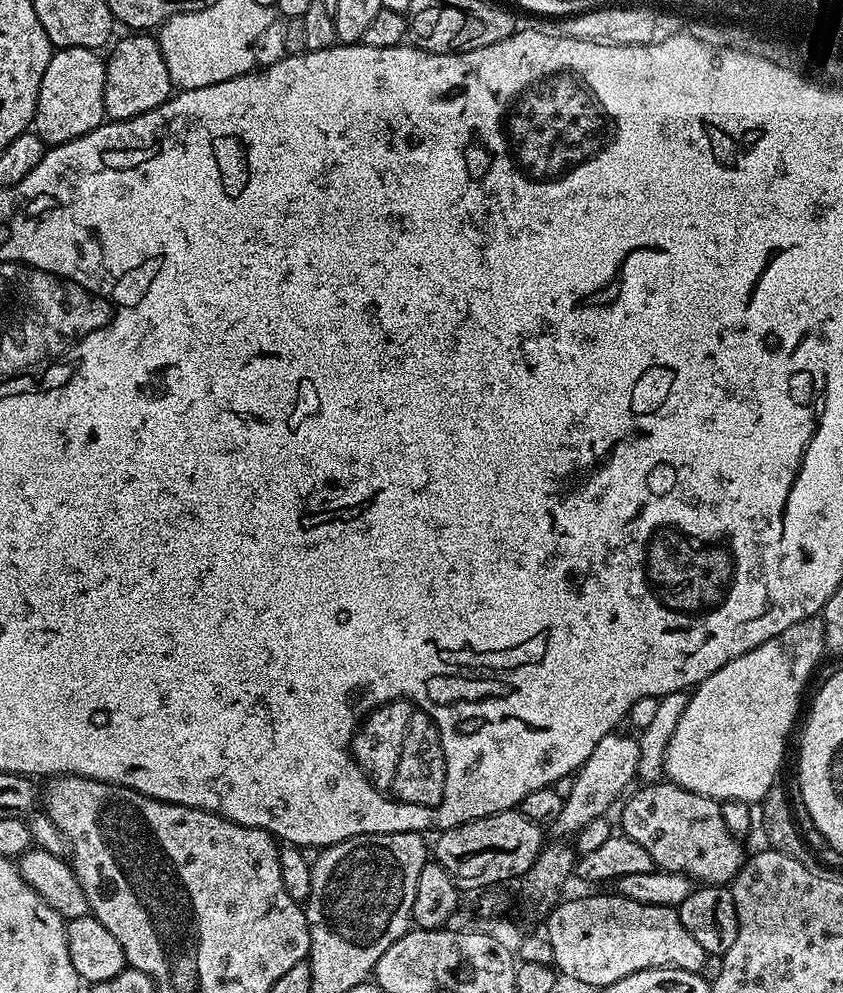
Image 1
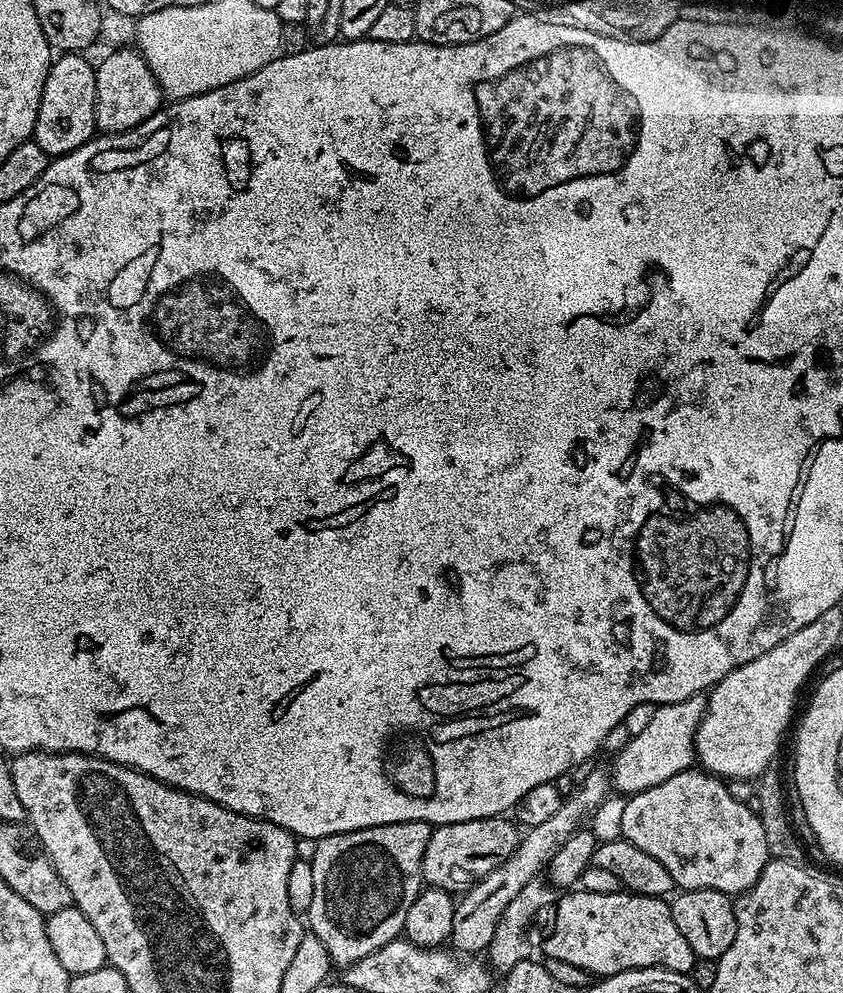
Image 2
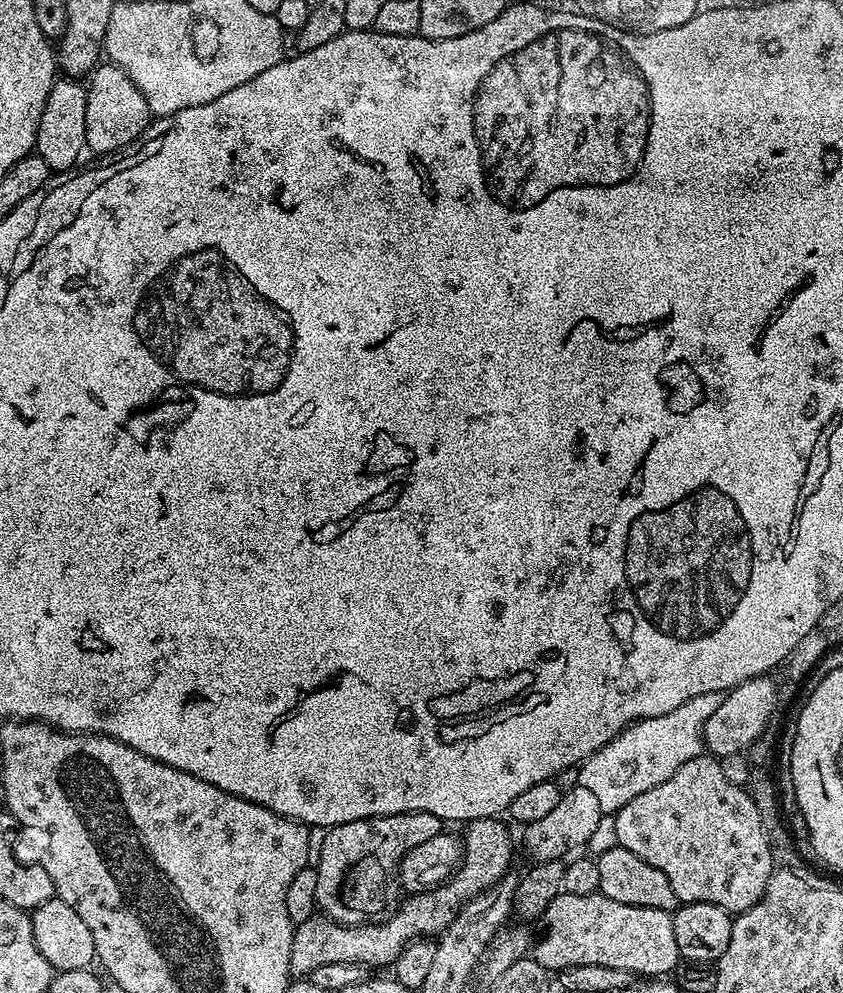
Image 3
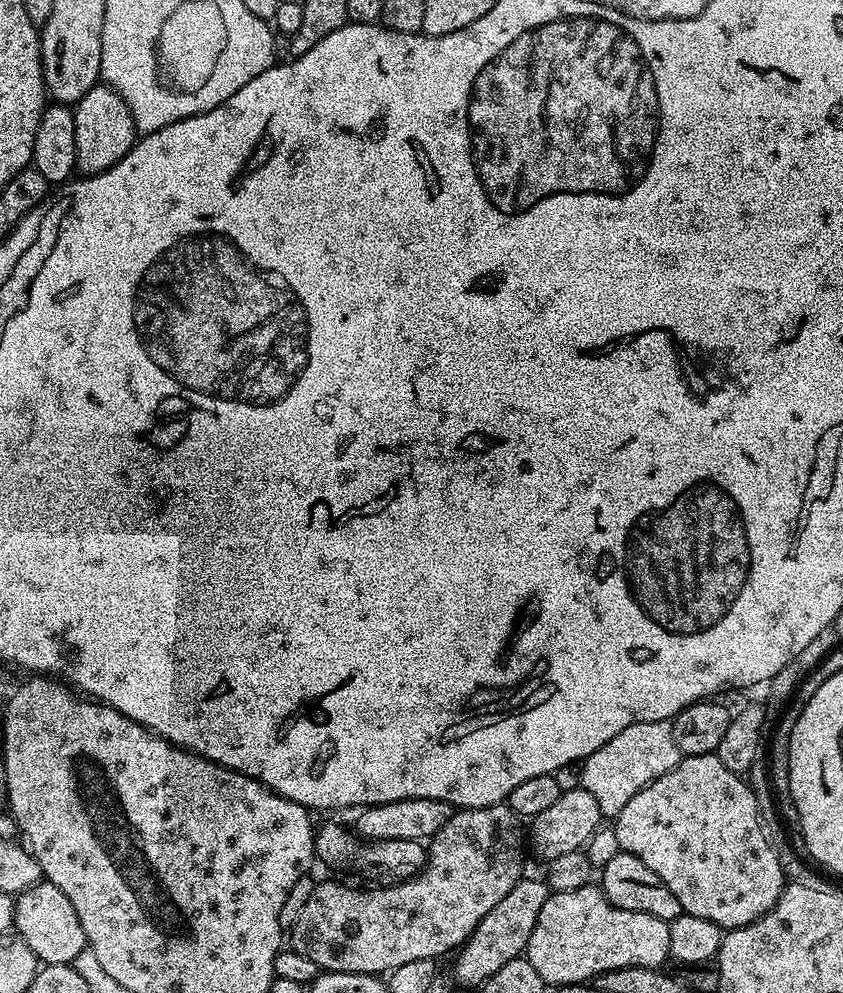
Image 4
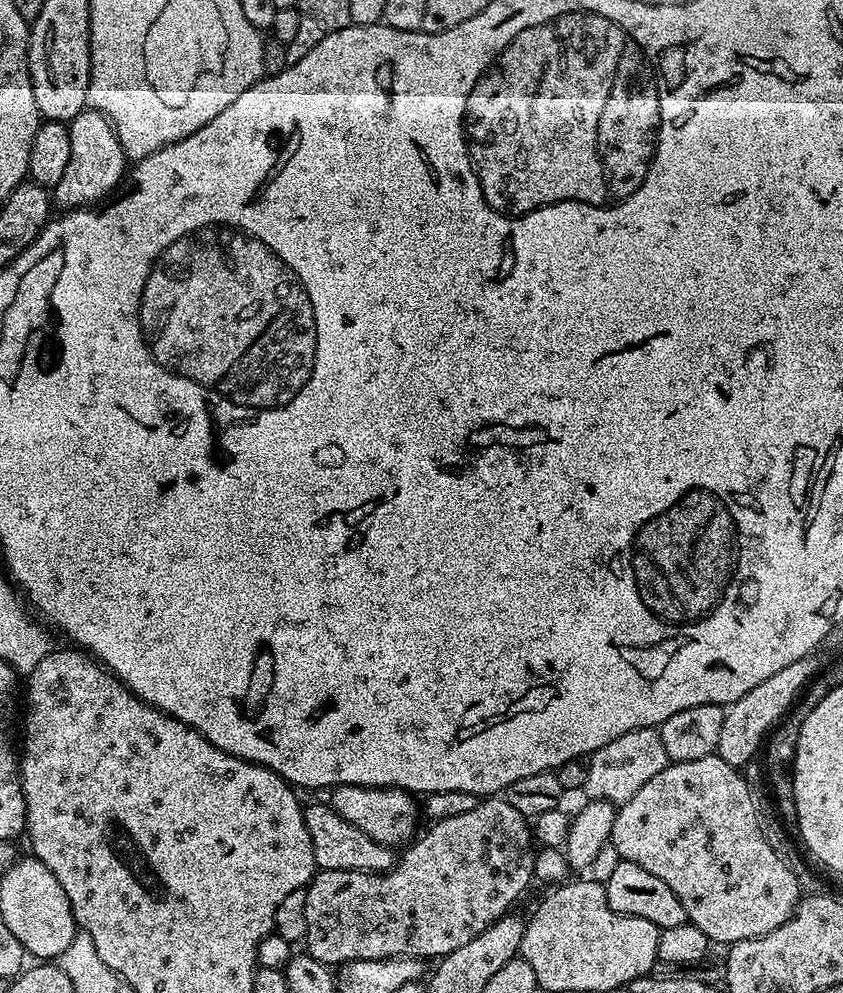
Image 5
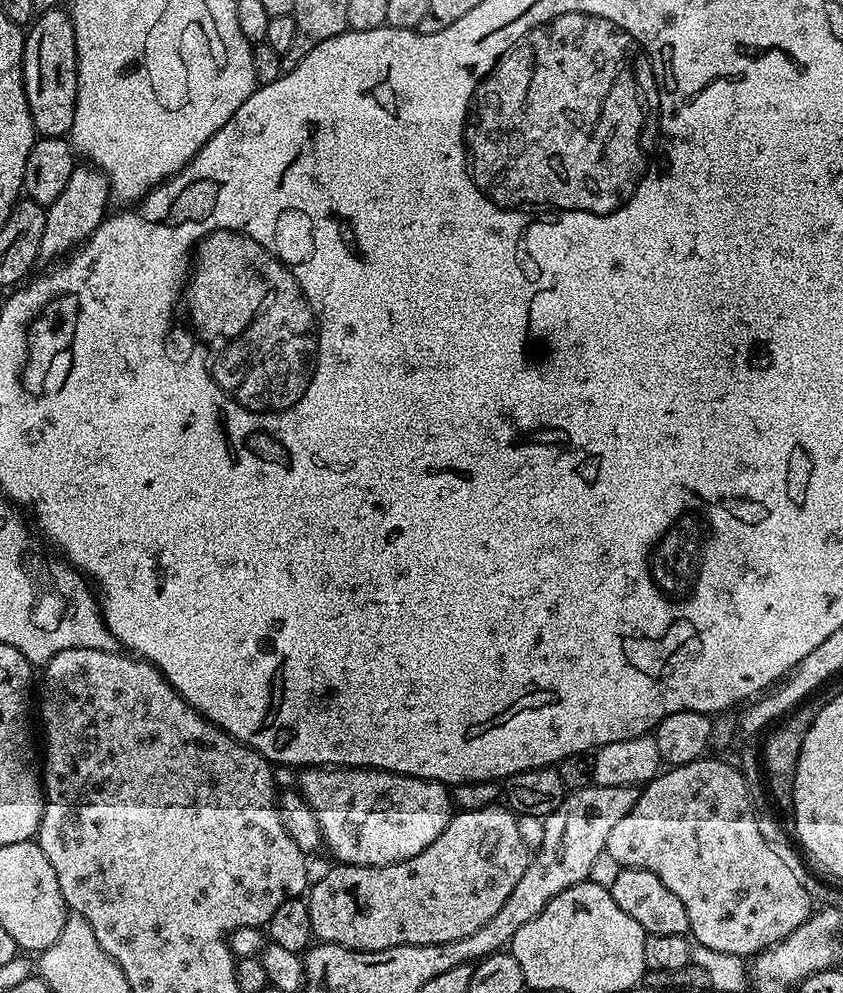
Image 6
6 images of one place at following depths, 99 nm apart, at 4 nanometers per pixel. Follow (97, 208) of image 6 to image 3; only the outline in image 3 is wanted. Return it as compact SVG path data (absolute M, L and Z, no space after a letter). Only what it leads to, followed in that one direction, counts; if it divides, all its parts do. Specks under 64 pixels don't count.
M101 62L92 69L86 80L86 148L91 152L119 153L129 142L137 140L154 117L142 90L130 82L130 74L111 62Z

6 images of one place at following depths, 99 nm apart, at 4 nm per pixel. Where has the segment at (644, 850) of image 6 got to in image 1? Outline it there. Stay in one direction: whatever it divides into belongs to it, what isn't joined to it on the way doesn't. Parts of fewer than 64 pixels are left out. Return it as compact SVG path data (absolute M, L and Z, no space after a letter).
M656 782L651 786L640 786L636 793L628 796L626 810L622 810L619 827L623 835L629 836L646 854L650 854L653 865L665 872L681 872L693 882L704 886L728 886L732 879L740 873L744 865L746 851L739 844L739 839L733 838L723 822L721 805L708 796L694 794L682 786L671 782Z

